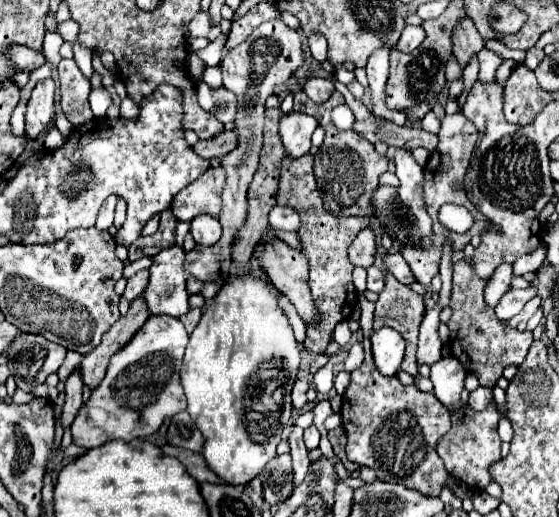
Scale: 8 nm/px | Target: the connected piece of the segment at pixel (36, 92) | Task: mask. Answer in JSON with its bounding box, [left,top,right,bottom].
[25,79,55,139]

